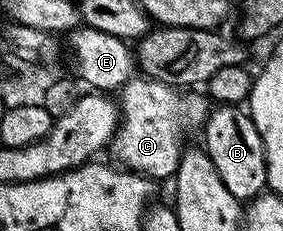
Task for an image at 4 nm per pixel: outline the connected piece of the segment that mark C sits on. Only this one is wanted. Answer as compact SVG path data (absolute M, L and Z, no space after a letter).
M130 79L119 91L121 122L117 125L111 144L111 152L118 159L114 160L122 168L138 172L154 181L172 180L182 166L181 146L185 143L185 134L196 127L198 130L211 110L204 94L189 94L193 93L186 93L155 79Z

